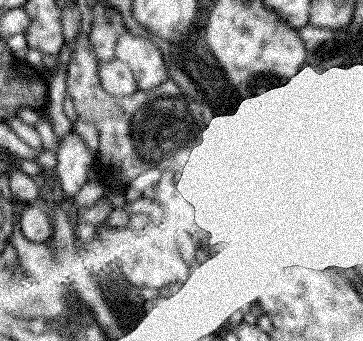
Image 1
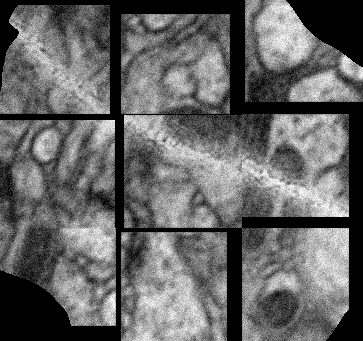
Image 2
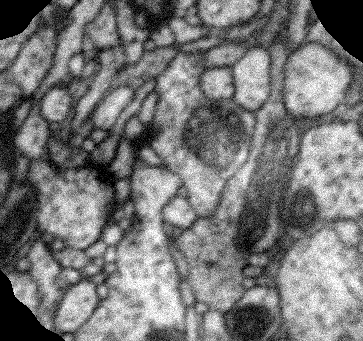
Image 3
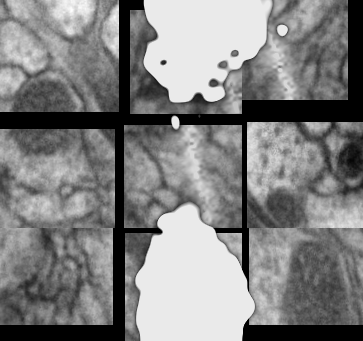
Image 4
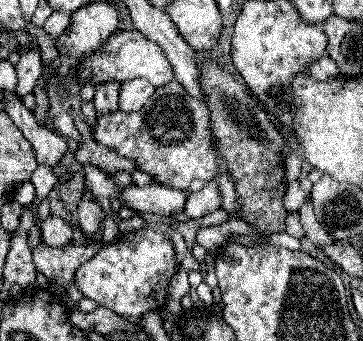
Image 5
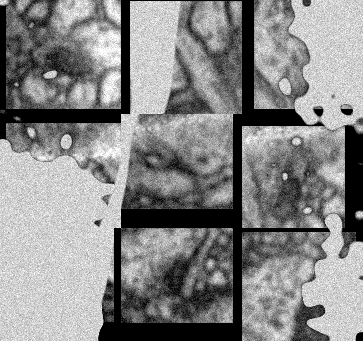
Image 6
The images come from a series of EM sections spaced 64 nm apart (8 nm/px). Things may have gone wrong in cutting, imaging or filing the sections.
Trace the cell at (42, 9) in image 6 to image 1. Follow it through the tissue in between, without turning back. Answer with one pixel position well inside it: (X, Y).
(16, 21)

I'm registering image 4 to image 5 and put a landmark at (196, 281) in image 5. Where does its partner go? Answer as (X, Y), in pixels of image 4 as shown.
(63, 255)

